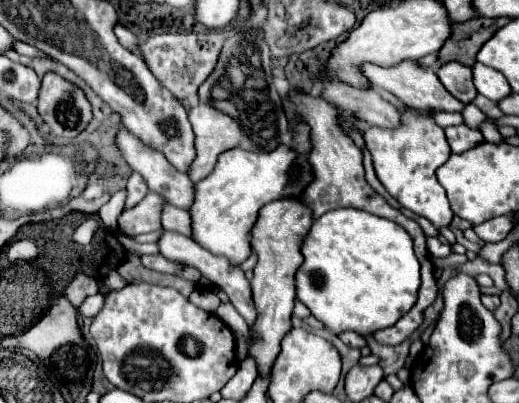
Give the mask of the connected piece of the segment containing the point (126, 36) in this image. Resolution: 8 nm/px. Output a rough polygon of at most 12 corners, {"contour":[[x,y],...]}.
{"contour":[[116,24],[116,36],[124,48],[142,58],[140,40],[122,24]]}

